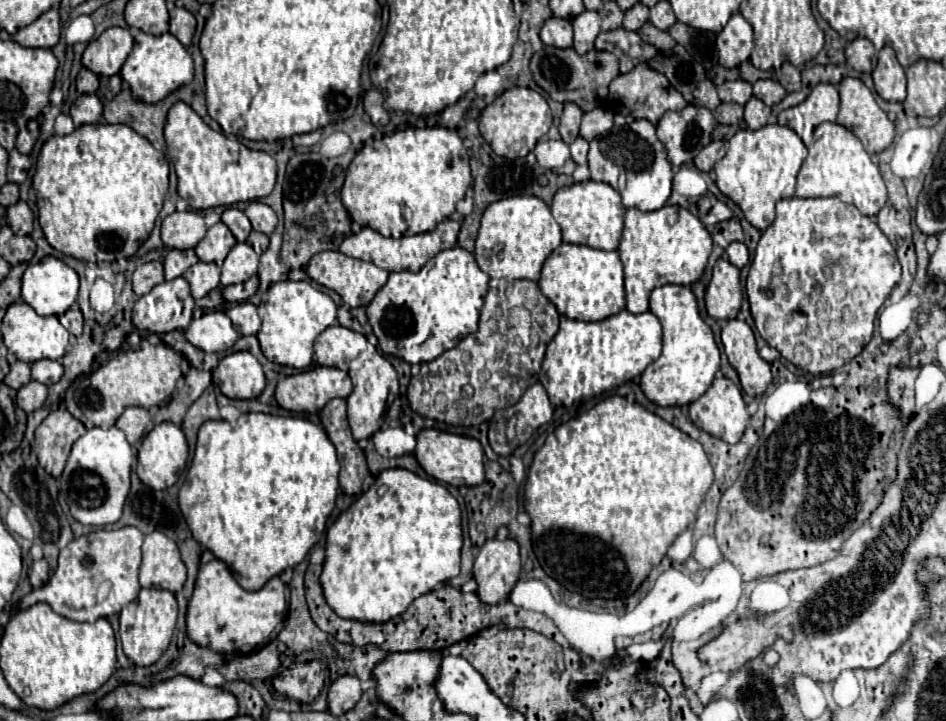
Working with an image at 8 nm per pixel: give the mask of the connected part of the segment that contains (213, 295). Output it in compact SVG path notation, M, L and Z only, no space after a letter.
M218 286L216 290L212 290L210 294L206 294L204 298L196 300L196 308L202 310L212 310L212 308L218 308L218 306L222 306L222 304L224 304L224 300L222 300L222 288L220 288L220 286Z

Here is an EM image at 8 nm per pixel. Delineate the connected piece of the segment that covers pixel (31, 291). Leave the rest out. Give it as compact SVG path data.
M54 256L30 264L22 276L22 300L36 310L38 316L62 316L78 298L78 274Z

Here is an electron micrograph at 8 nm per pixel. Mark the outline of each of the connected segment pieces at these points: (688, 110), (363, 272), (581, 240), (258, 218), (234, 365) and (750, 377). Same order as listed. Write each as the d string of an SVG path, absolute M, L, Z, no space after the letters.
M688 104L684 110L664 114L656 126L656 132L666 146L670 164L680 168L684 162L694 160L704 146L708 146L714 126L716 120L708 108Z
M320 252L316 254L308 268L306 268L308 276L312 280L316 280L318 284L334 290L340 294L340 298L350 306L350 308L358 308L358 306L368 306L370 300L374 298L374 294L386 284L388 280L388 274L386 270L378 268L376 264L372 262L364 262L364 260L356 260L356 258L350 258L342 252Z
M576 182L560 188L552 200L552 216L562 228L562 240L570 244L584 244L598 250L616 250L622 228L624 228L624 212L620 194L608 186L606 182Z
M250 202L248 208L244 210L252 228L258 230L258 232L264 232L264 234L272 234L274 228L276 228L276 212L268 206L268 204L262 204L262 202Z
M234 352L220 360L212 372L214 386L228 398L258 398L266 386L262 364L250 352Z
M734 318L722 328L722 344L730 364L736 368L742 388L748 396L762 396L772 382L770 364L760 358L752 328Z

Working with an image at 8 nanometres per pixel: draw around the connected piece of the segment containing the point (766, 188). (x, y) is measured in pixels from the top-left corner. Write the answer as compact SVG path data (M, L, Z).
M766 124L760 130L738 130L728 140L726 156L714 166L716 184L724 196L740 206L754 228L766 230L774 220L776 202L794 196L796 174L806 154L804 142L788 126Z

